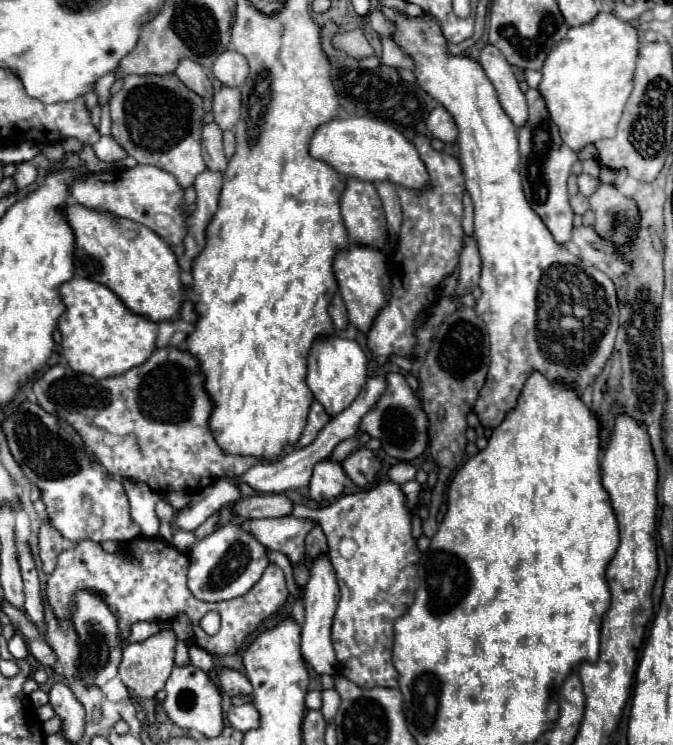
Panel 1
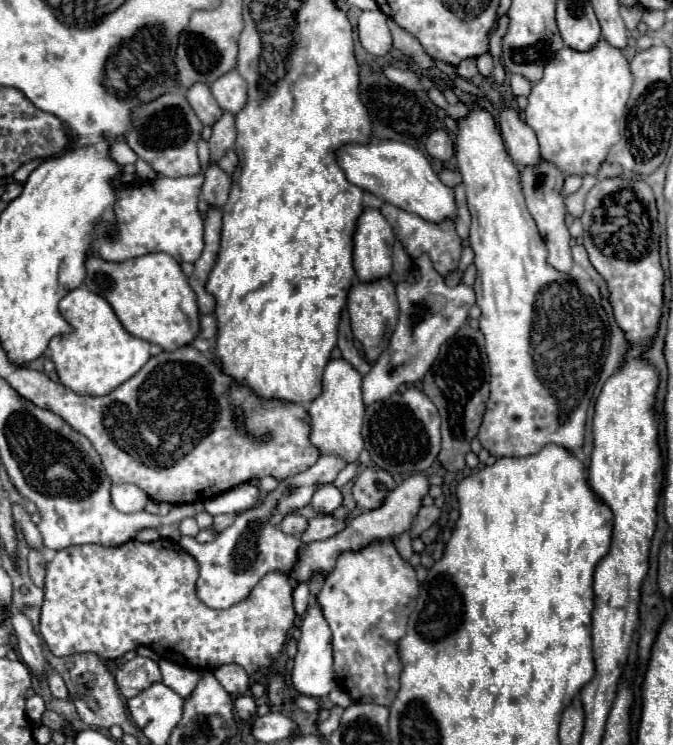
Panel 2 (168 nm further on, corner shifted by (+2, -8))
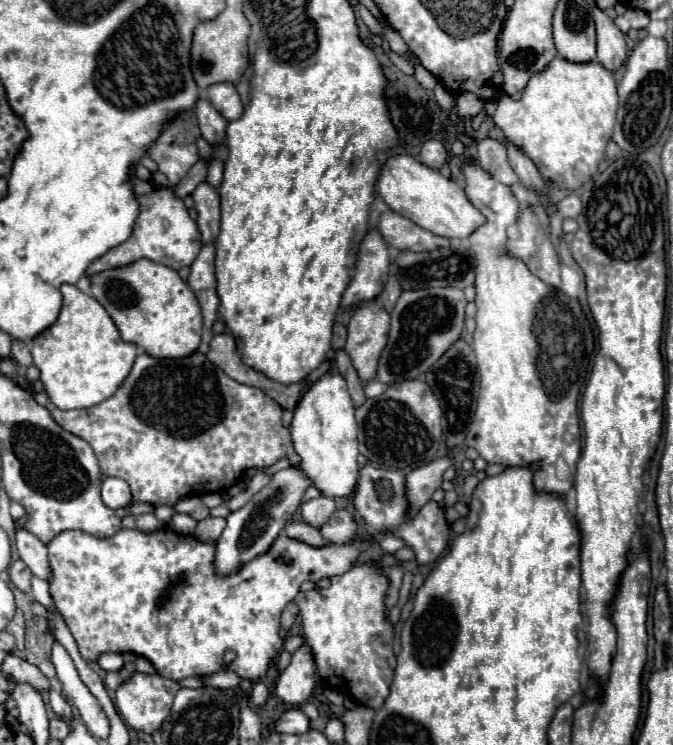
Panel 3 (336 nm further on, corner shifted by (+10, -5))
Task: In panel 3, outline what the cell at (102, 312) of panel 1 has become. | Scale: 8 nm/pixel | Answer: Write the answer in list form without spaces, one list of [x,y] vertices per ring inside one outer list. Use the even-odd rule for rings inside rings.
[[[63,285],[63,307],[57,321],[33,339],[33,365],[41,373],[41,383],[55,407],[61,411],[93,407],[109,399],[129,375],[137,357],[137,347],[125,343],[107,311],[75,285]]]

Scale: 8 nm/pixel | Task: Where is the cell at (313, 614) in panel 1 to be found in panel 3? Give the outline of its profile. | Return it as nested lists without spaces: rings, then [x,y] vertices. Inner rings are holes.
[[[301,647],[293,653],[289,667],[281,673],[275,685],[275,697],[281,707],[295,707],[305,703],[315,689],[315,663],[309,647]]]

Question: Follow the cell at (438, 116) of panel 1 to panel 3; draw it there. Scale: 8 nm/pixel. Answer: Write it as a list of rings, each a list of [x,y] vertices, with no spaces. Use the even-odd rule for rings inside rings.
[[[425,141],[417,155],[417,161],[421,161],[431,169],[441,169],[441,165],[447,161],[447,155],[449,153],[441,141]]]

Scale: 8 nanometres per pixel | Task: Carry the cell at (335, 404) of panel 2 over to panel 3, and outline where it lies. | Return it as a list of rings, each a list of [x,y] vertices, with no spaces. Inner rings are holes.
[[[337,371],[325,373],[299,401],[291,423],[293,449],[299,455],[297,469],[323,497],[349,497],[359,477],[357,421],[345,379]]]

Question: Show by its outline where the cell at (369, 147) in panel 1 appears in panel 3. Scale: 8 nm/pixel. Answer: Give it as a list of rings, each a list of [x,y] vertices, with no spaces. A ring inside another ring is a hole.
[[[397,155],[385,161],[377,179],[377,193],[395,213],[411,219],[419,227],[439,237],[465,239],[485,223],[481,211],[473,207],[465,191],[453,179],[443,177],[439,171],[425,167],[423,163],[417,163],[417,159],[411,155]]]

